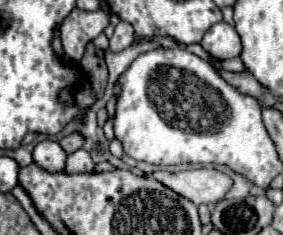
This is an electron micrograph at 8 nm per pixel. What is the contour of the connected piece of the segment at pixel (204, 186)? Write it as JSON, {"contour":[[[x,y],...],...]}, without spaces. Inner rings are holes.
{"contour":[[[199,168],[187,172],[155,172],[151,176],[197,206],[223,200],[233,186],[231,176],[215,168]]]}

